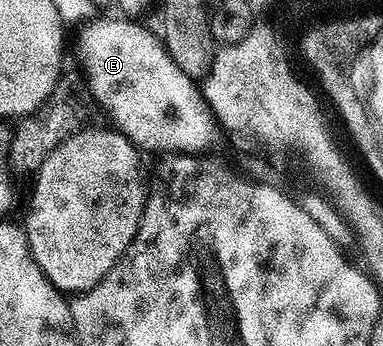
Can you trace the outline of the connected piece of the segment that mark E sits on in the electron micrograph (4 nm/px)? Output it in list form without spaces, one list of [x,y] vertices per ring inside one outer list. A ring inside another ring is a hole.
[[[96,17],[85,22],[81,26],[83,28],[76,43],[76,55],[86,77],[88,89],[97,105],[110,119],[109,124],[146,153],[150,151],[158,153],[157,155],[202,155],[209,152],[206,150],[224,137],[224,133],[199,84],[187,77],[186,73],[182,73],[182,69],[175,64],[157,34],[155,36],[137,20],[116,17]]]

